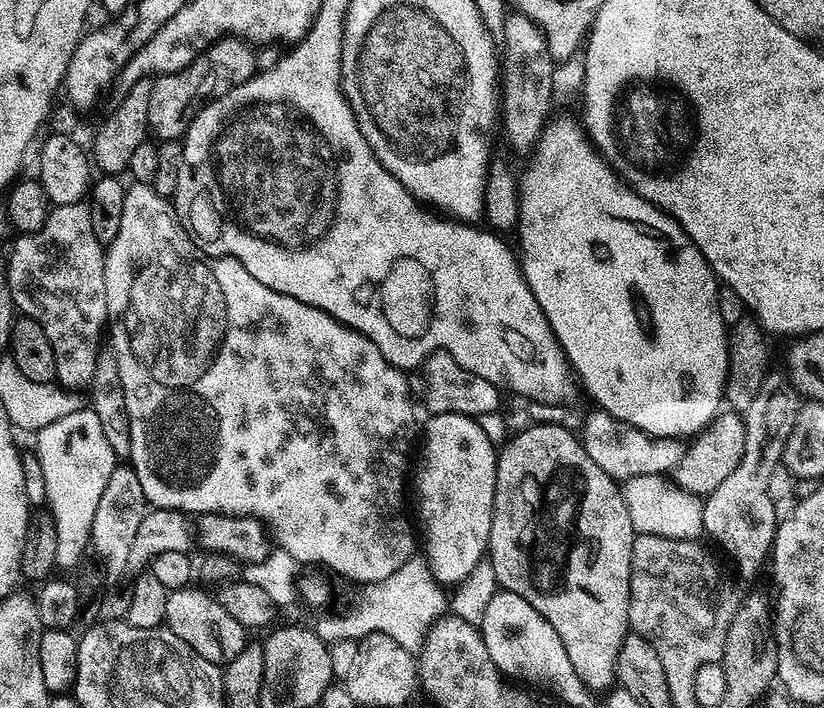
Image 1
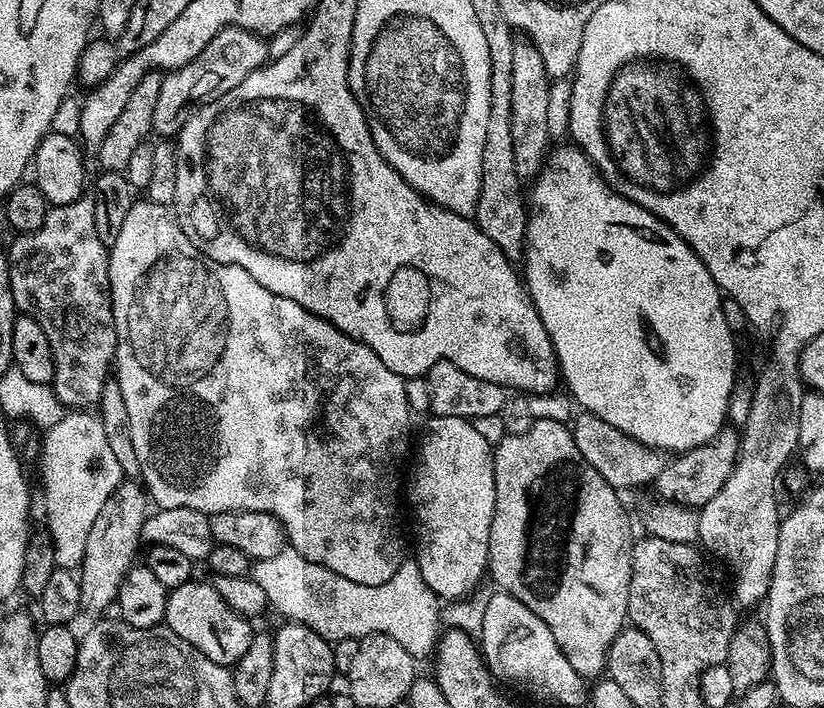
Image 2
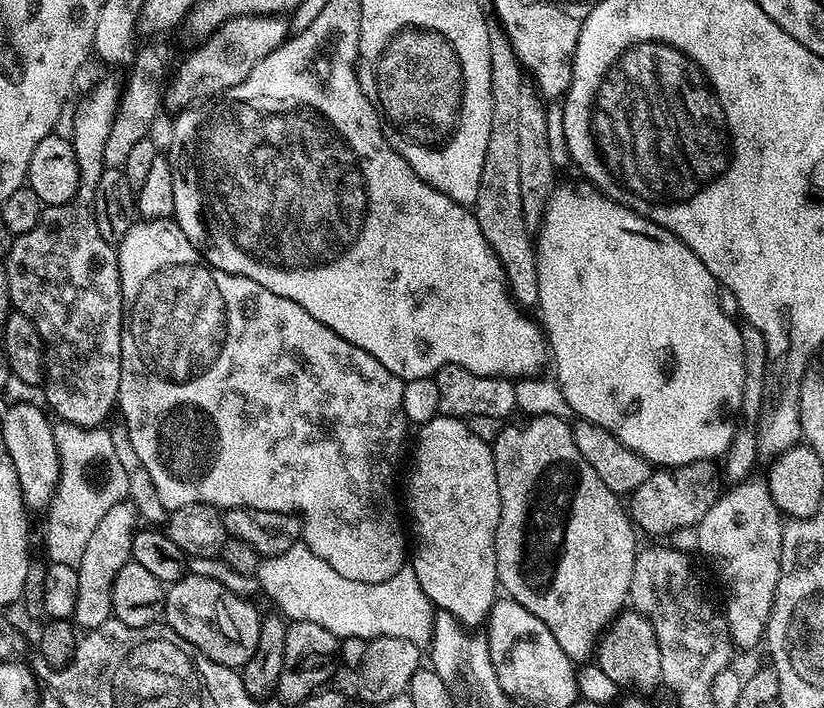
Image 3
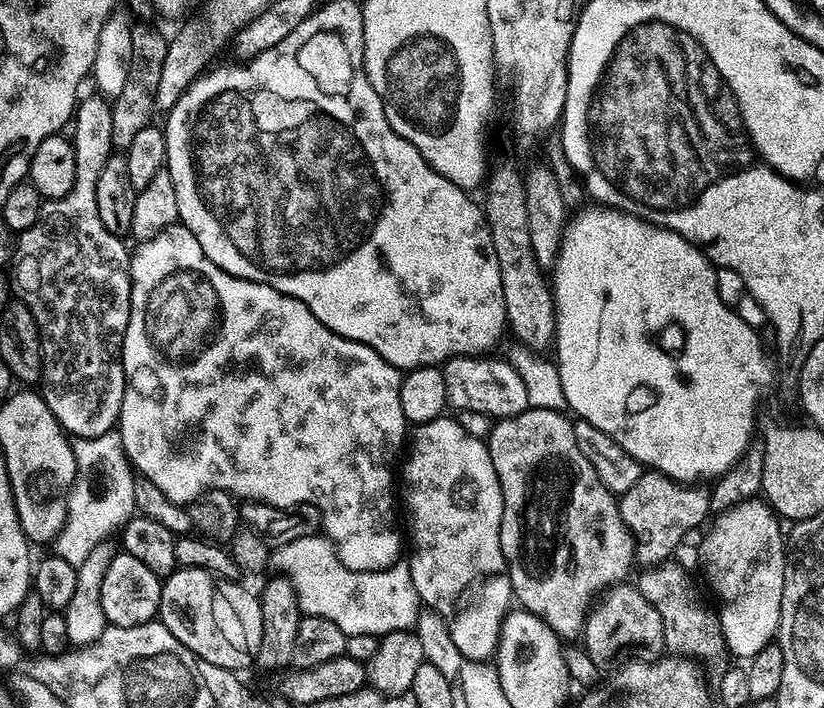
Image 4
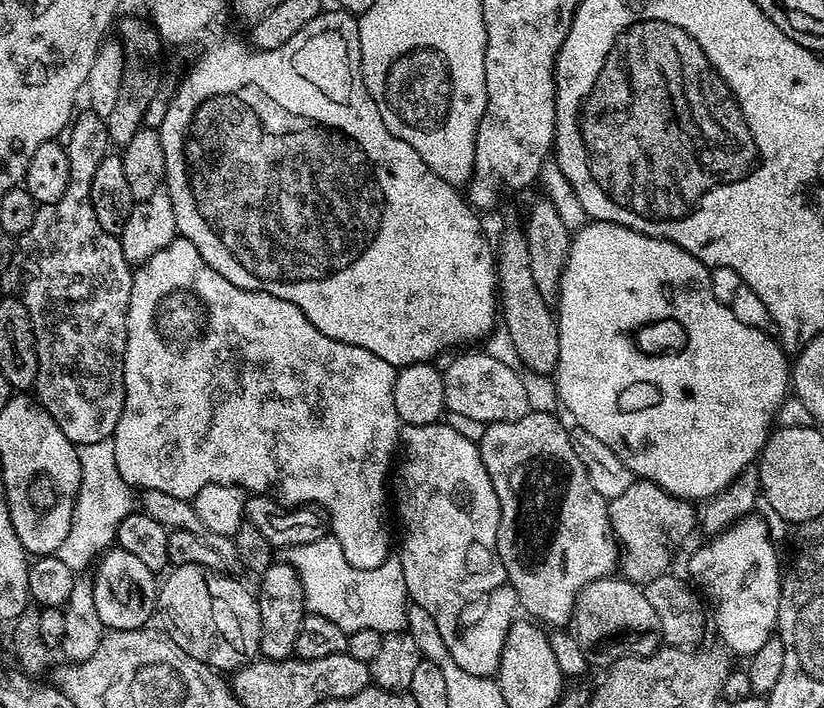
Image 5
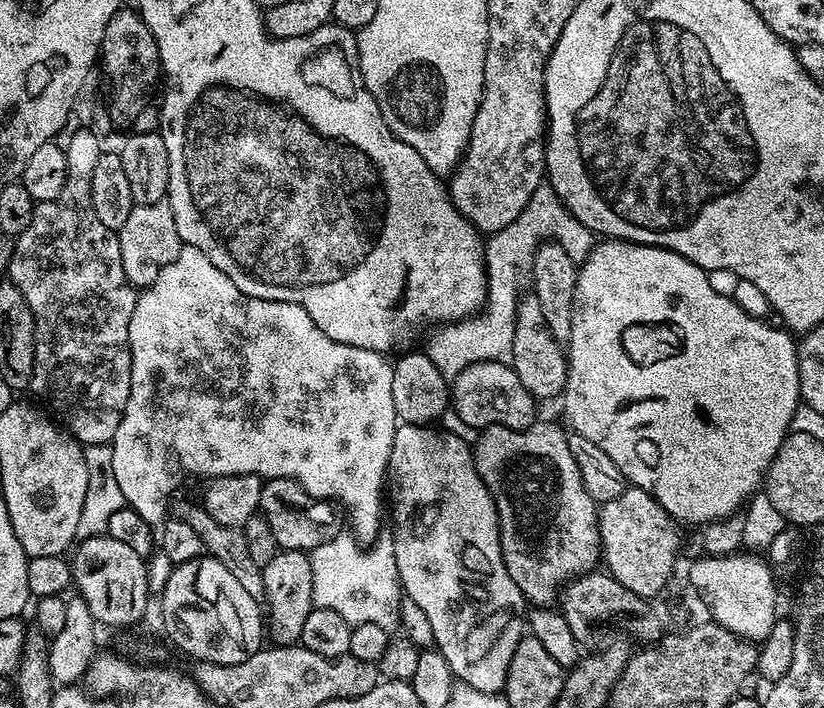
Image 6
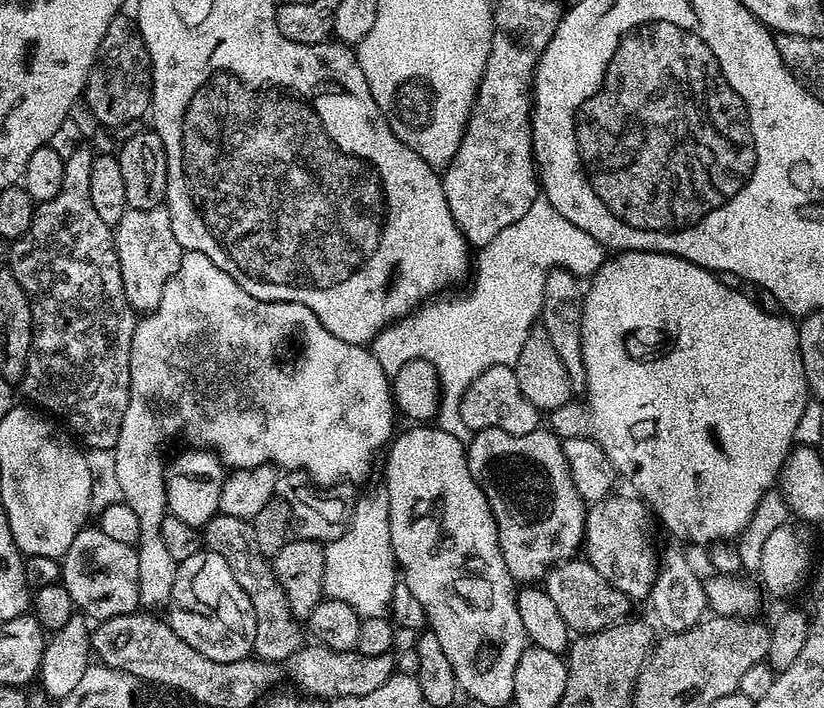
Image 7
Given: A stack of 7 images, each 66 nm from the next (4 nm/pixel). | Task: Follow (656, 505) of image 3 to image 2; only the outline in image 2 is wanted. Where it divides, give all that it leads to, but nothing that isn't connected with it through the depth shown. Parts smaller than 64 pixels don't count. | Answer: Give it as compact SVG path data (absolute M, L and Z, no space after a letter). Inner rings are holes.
M725 426L710 442L669 459L662 474L658 474L654 481L654 488L660 491L659 499L695 510L703 508L710 498L714 498L714 494L718 494L718 490L722 490L722 486L726 486L726 478L732 476L740 458L740 437L741 433L735 427Z

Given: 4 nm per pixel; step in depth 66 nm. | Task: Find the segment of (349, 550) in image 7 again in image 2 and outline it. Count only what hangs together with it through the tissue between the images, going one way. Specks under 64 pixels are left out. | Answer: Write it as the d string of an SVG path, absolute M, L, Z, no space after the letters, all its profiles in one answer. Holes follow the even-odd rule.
M285 546L278 554L274 554L274 558L255 561L251 565L250 575L254 582L258 582L258 586L262 586L273 609L277 608L289 621L305 624L329 642L360 640L363 636L376 634L389 635L404 646L410 655L421 658L433 651L442 628L442 601L434 590L430 590L426 578L422 578L422 570L412 558L405 559L404 564L398 566L394 578L378 586L362 586L358 582L350 582L350 578L342 578L342 574L334 574L334 570L326 566L310 562L290 546Z

